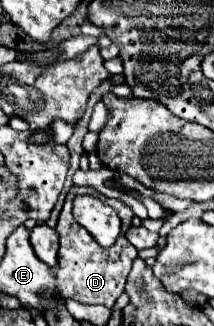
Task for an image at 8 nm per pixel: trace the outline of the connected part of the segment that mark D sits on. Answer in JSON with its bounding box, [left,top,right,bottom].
[56,186,138,308]

